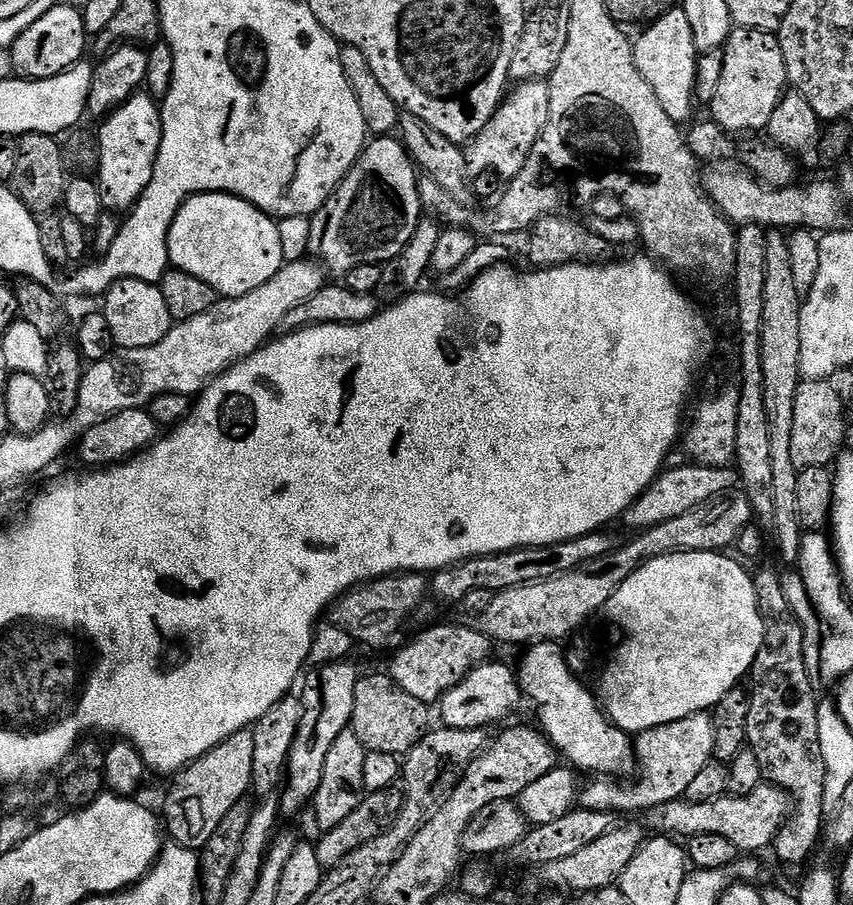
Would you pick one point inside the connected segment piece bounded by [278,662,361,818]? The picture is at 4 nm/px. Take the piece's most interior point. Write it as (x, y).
(328, 699)

